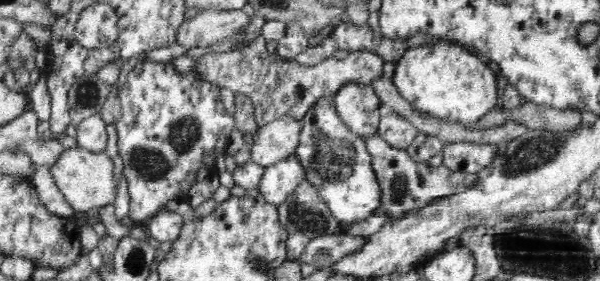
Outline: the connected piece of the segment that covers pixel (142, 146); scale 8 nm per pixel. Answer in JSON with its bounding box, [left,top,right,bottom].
[116,60,235,224]

